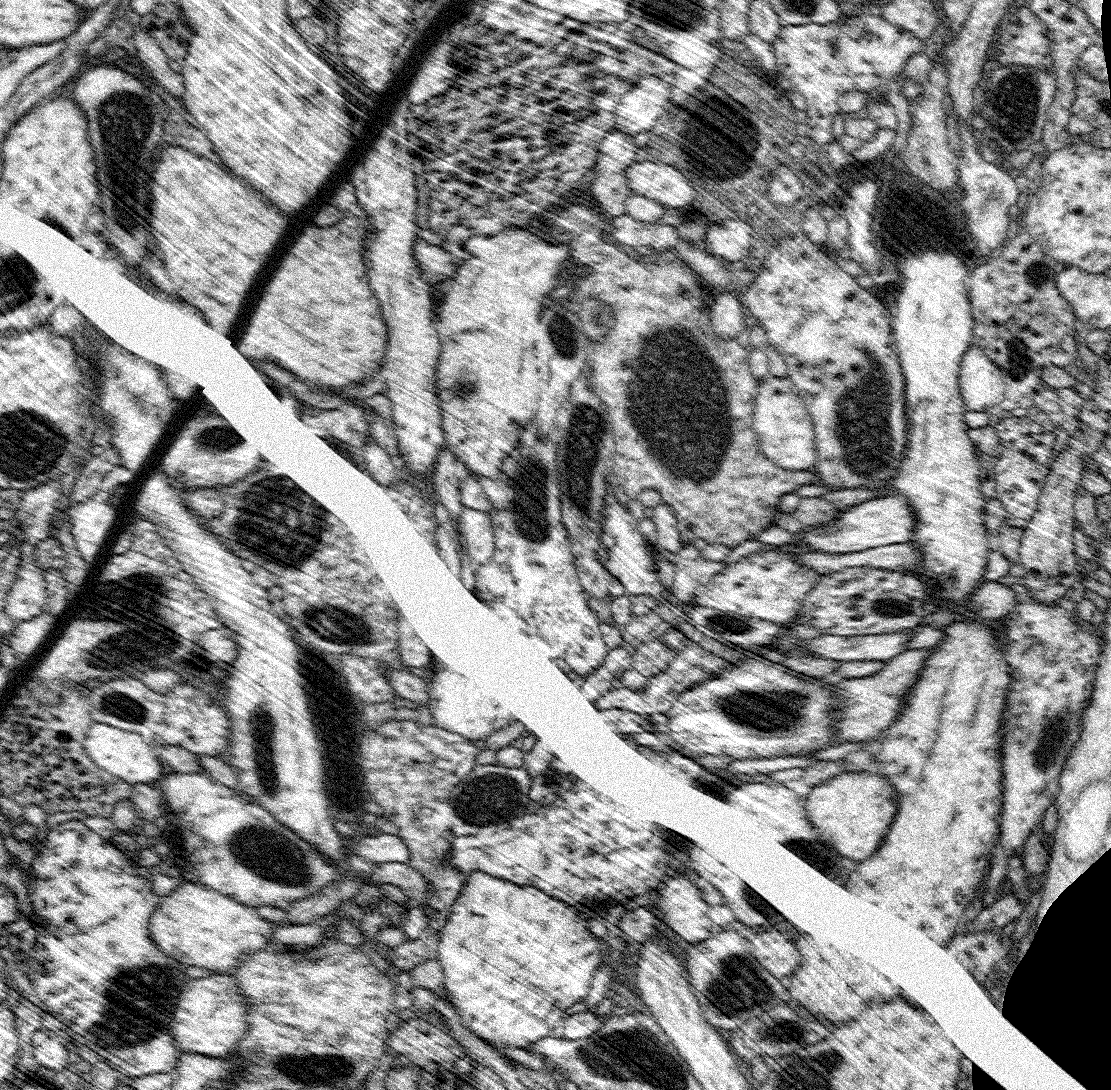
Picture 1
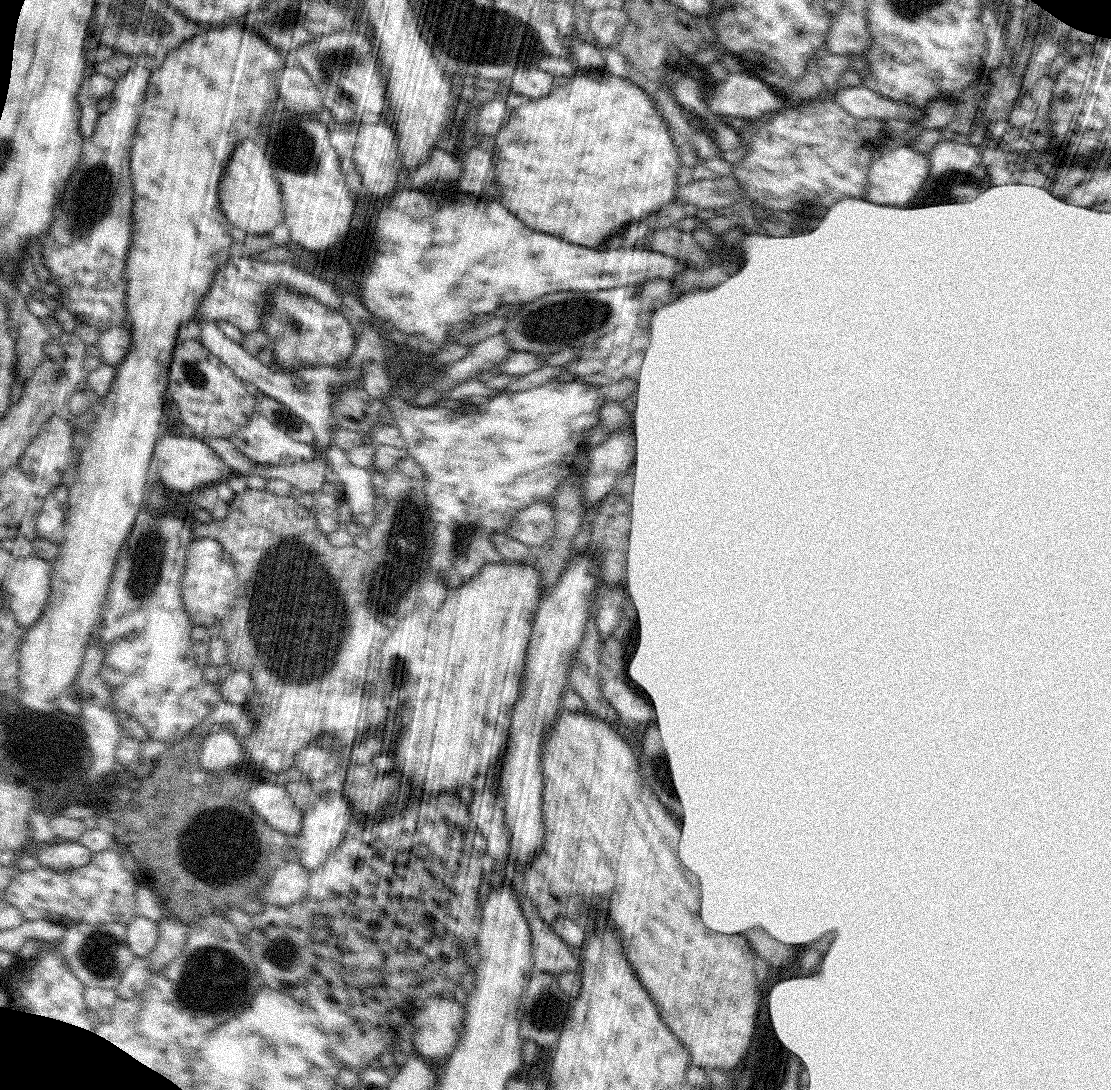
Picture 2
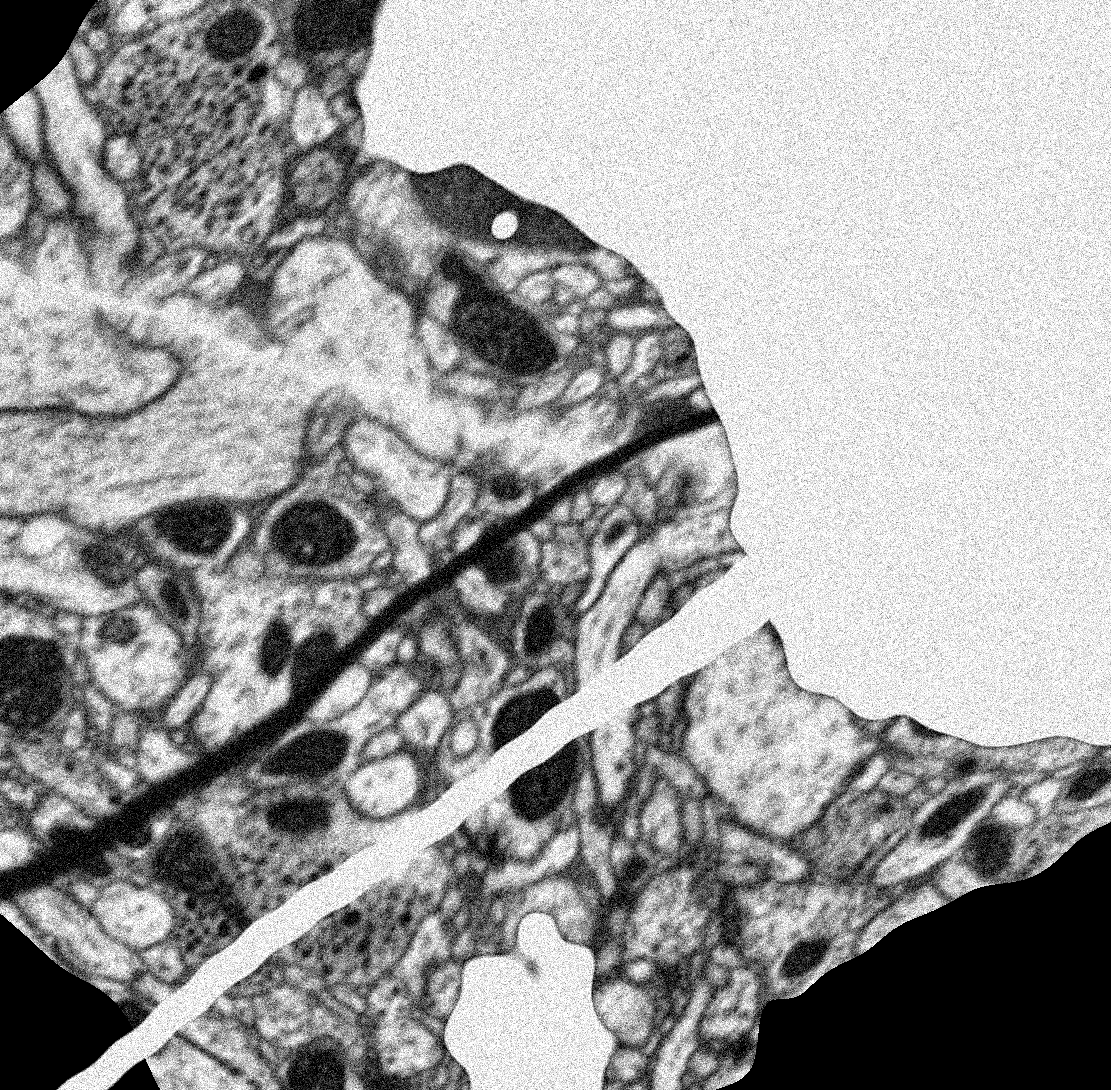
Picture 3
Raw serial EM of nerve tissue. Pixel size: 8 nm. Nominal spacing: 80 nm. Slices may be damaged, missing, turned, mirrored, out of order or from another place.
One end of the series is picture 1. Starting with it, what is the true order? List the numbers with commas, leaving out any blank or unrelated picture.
1, 2, 3

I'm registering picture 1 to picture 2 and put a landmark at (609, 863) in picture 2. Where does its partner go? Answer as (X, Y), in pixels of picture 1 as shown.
(293, 284)

